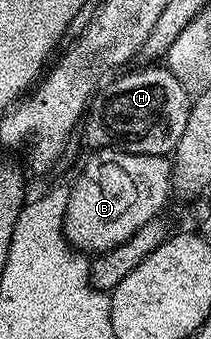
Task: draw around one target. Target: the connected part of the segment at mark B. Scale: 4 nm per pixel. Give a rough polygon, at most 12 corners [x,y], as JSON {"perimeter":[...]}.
{"perimeter":[[100,147],[67,196],[63,233],[108,251],[172,194],[161,155]]}

